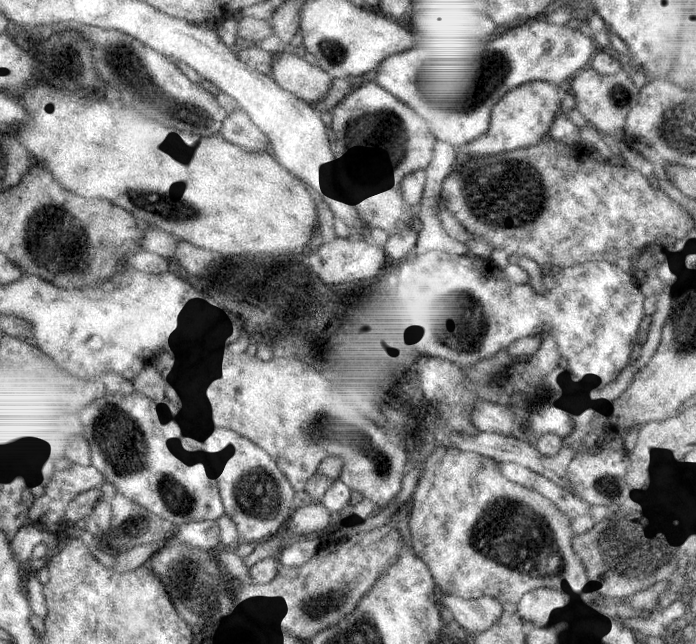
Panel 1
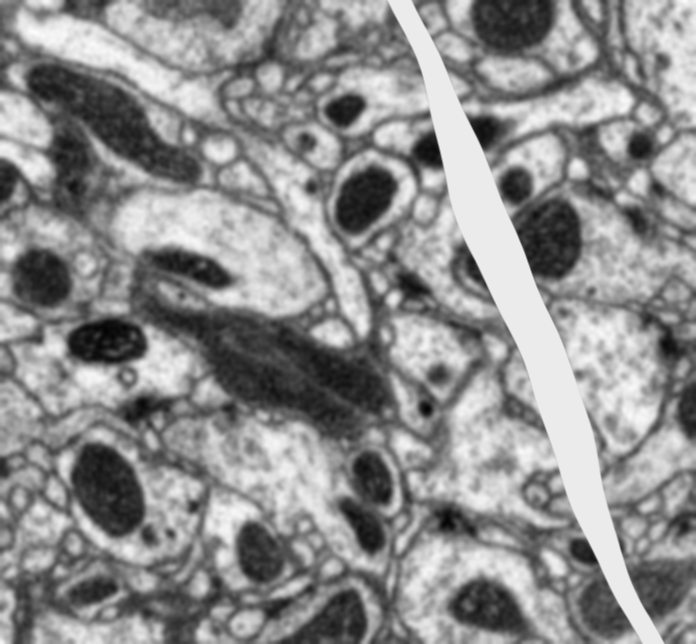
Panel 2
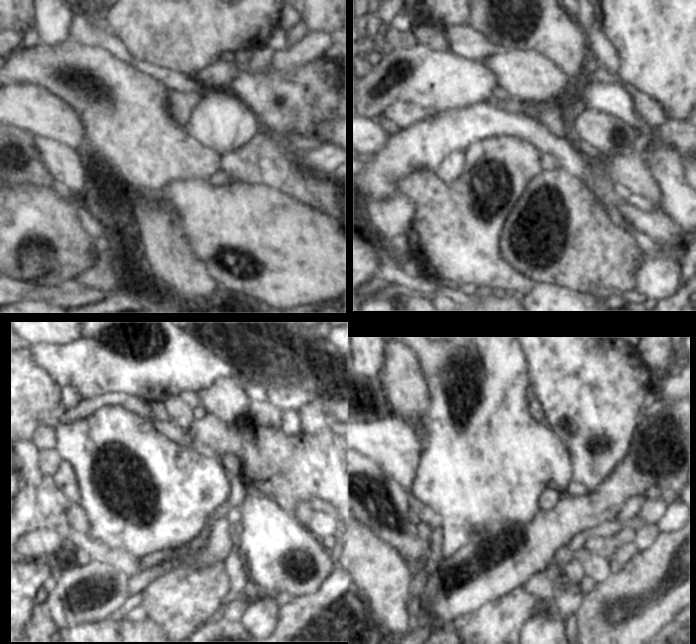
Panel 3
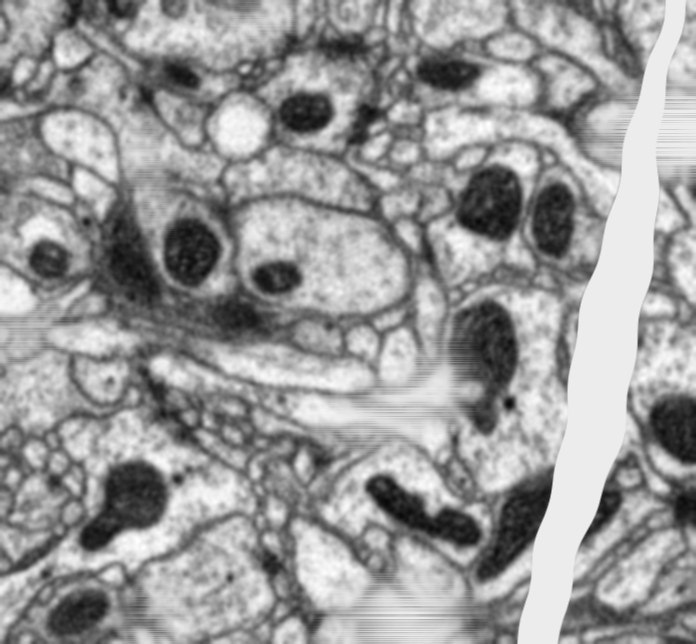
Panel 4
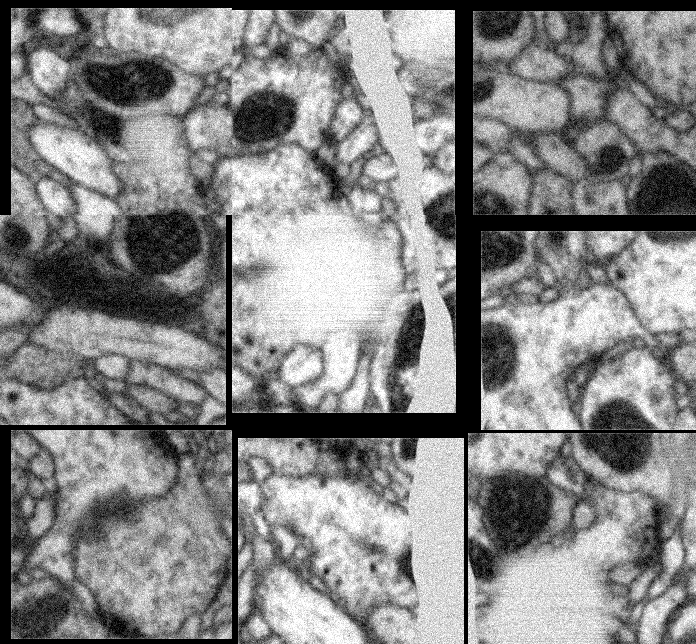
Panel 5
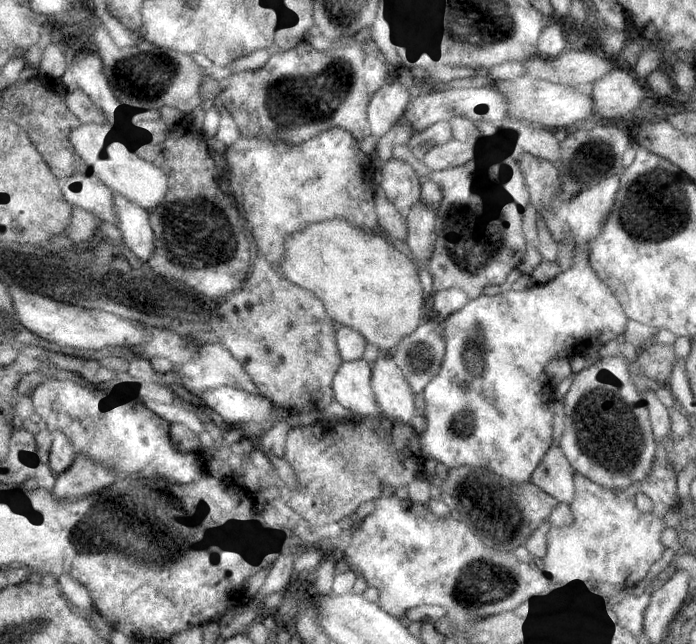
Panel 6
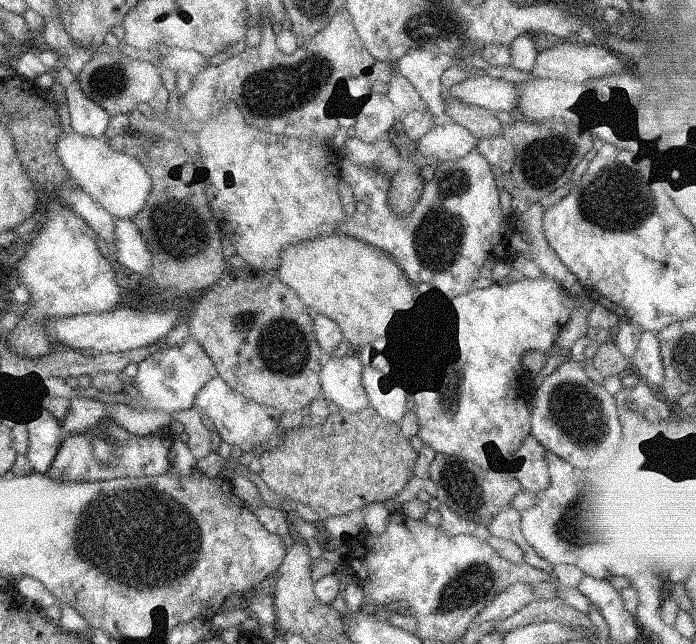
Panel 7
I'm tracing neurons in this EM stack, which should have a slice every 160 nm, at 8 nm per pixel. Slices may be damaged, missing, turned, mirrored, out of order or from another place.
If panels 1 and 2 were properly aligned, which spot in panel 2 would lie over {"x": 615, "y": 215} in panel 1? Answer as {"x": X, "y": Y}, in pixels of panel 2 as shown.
{"x": 637, "y": 269}

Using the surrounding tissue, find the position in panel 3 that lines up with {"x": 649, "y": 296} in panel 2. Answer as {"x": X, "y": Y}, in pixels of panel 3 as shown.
{"x": 638, "y": 290}

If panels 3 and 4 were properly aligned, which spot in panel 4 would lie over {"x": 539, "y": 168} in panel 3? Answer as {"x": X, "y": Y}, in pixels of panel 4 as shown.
{"x": 556, "y": 169}

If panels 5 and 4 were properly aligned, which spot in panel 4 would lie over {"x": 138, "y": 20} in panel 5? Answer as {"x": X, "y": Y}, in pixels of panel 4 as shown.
{"x": 160, "y": 16}

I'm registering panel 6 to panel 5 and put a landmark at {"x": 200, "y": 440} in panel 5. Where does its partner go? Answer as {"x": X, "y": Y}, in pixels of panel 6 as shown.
{"x": 221, "y": 445}

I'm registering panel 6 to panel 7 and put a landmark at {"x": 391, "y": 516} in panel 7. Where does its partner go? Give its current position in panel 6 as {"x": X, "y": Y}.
{"x": 407, "y": 521}

